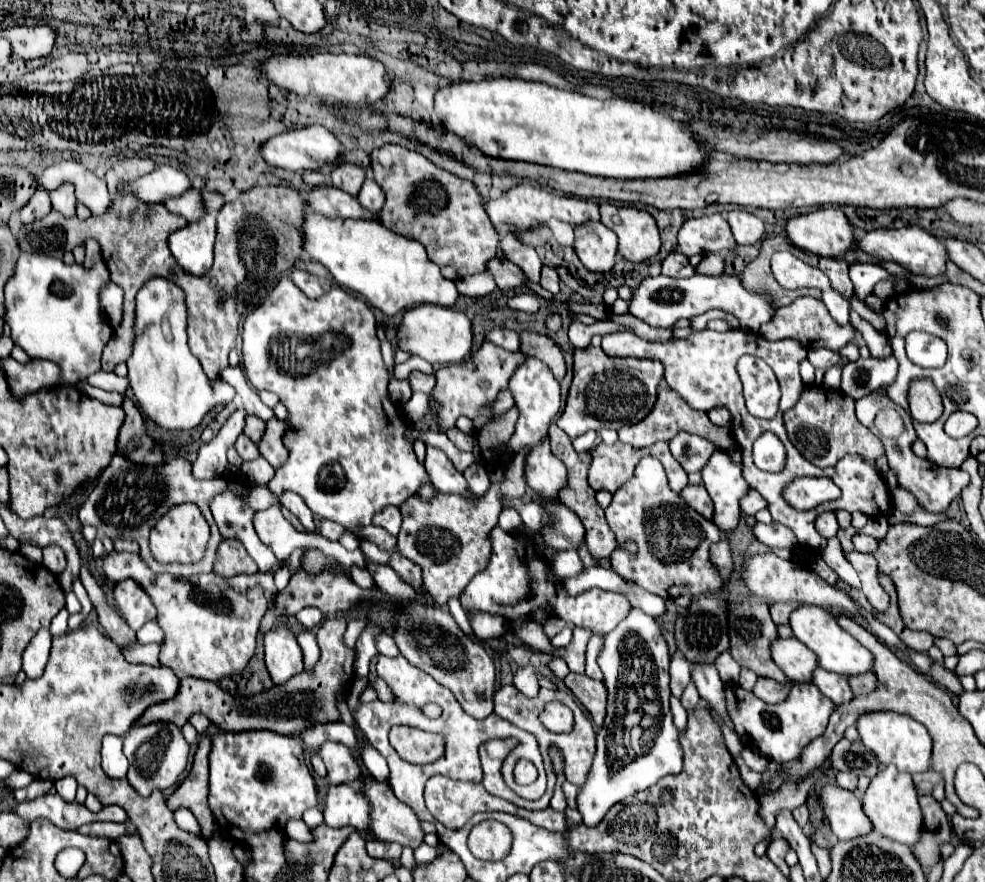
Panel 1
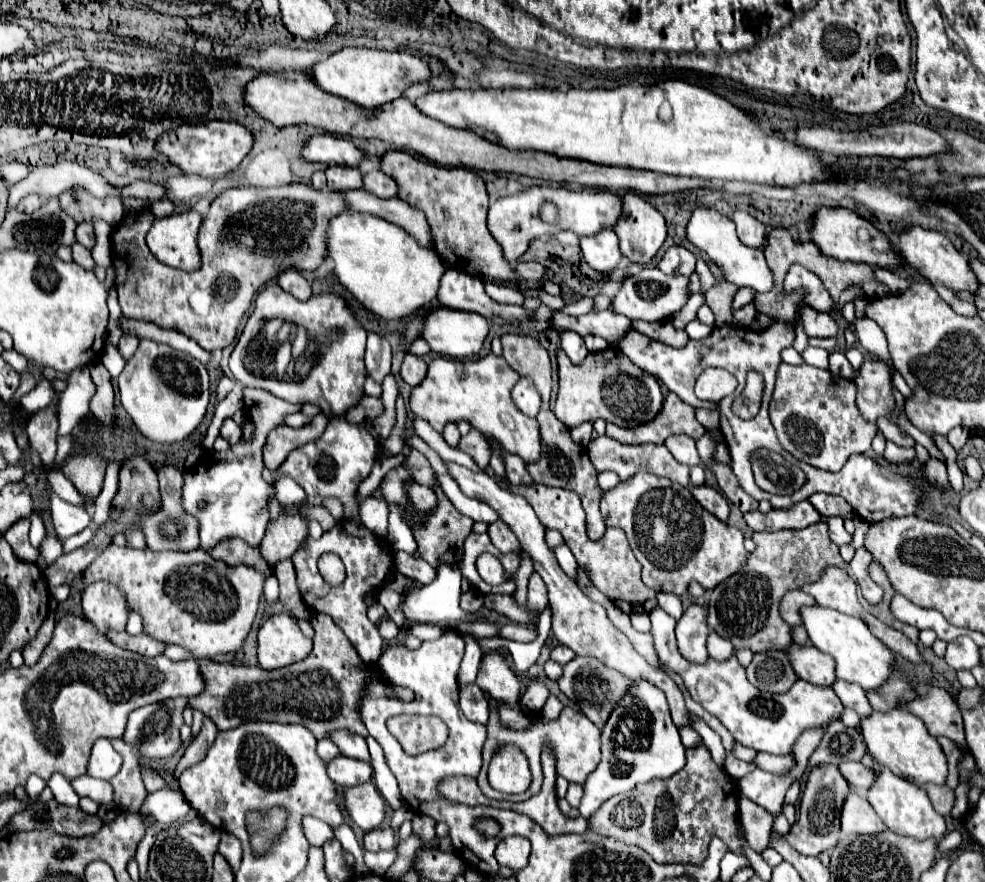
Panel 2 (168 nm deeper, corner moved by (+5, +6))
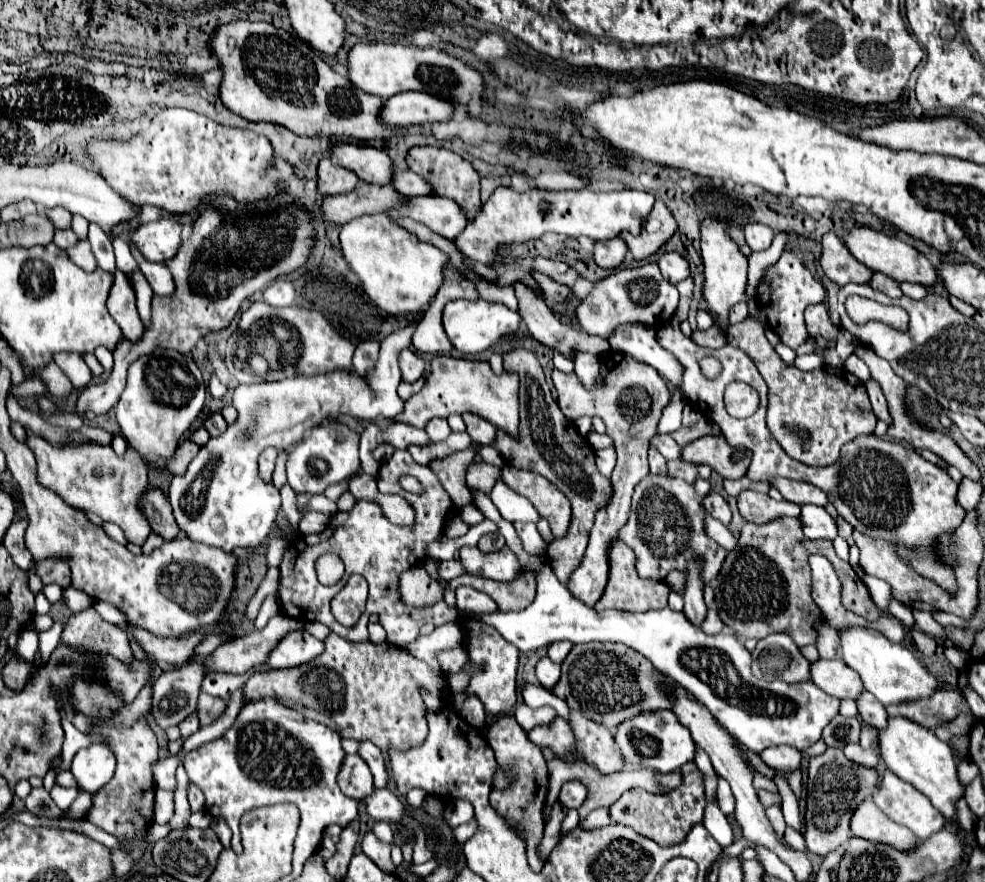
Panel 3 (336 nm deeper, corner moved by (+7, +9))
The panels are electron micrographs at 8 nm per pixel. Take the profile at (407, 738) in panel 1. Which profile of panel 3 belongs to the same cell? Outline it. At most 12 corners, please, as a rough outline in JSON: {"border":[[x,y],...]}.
{"border":[[331,631],[319,657],[255,671],[271,697],[341,737],[407,751],[427,739],[417,691],[444,673],[395,645]]}

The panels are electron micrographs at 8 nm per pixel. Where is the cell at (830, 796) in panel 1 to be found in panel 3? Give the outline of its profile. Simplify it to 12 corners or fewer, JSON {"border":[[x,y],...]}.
{"border":[[871,799],[851,817],[855,837],[913,849],[917,837],[893,823]]}

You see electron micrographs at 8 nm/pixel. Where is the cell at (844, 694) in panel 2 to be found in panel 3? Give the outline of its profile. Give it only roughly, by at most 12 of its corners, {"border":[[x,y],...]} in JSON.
{"border":[[869,691],[857,697],[863,723],[883,729],[885,707]]}

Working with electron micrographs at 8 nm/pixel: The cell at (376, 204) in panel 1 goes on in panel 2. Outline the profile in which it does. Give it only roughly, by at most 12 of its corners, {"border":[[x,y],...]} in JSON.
{"border":[[383,170],[365,174],[363,184],[379,198],[395,198],[399,186]]}

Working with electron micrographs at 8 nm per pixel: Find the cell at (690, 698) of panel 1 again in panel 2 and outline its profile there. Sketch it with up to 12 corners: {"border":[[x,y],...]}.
{"border":[[691,718],[691,726],[701,734],[713,762],[723,768],[725,748],[719,734],[703,720]]}

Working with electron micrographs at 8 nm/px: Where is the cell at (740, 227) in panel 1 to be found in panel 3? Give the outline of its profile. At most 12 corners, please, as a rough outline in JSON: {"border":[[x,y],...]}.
{"border":[[763,223],[743,227],[747,245],[753,251],[769,249],[775,231]]}

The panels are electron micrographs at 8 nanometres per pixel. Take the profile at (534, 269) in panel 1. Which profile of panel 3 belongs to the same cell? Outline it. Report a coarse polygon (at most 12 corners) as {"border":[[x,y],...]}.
{"border":[[451,301],[443,327],[461,353],[515,333],[521,317],[501,303]]}

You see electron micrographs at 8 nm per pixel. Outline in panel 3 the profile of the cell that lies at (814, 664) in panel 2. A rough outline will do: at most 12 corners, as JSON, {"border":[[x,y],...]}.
{"border":[[841,659],[811,663],[811,681],[837,699],[857,699],[857,673]]}

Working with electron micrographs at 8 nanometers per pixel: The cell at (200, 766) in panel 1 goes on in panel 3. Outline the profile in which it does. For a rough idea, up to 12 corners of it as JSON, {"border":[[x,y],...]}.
{"border":[[201,693],[201,727],[215,723],[227,709],[223,699]]}

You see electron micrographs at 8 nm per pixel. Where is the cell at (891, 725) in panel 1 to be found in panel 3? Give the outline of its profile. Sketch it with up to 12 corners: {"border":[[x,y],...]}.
{"border":[[905,717],[877,735],[887,769],[947,819],[963,797],[947,743]]}

